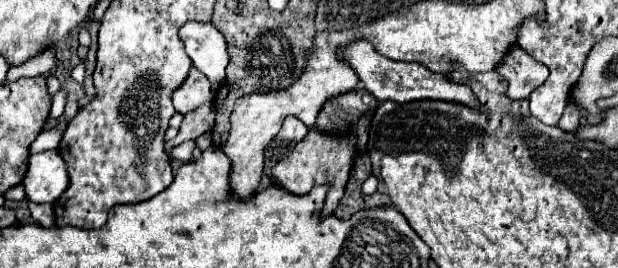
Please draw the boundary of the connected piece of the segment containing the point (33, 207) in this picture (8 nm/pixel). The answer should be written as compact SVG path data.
M28 201L28 209L32 213L32 219L36 223L40 223L42 227L52 227L54 225L54 209L52 209L52 205L38 205L38 203Z

